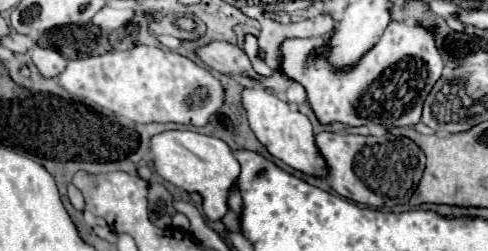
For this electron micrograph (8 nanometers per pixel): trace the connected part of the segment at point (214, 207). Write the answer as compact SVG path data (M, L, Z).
M170 130L152 138L152 154L154 168L166 182L202 196L202 210L208 220L220 220L226 216L228 196L238 186L240 176L240 162L234 158L226 142L188 130Z

